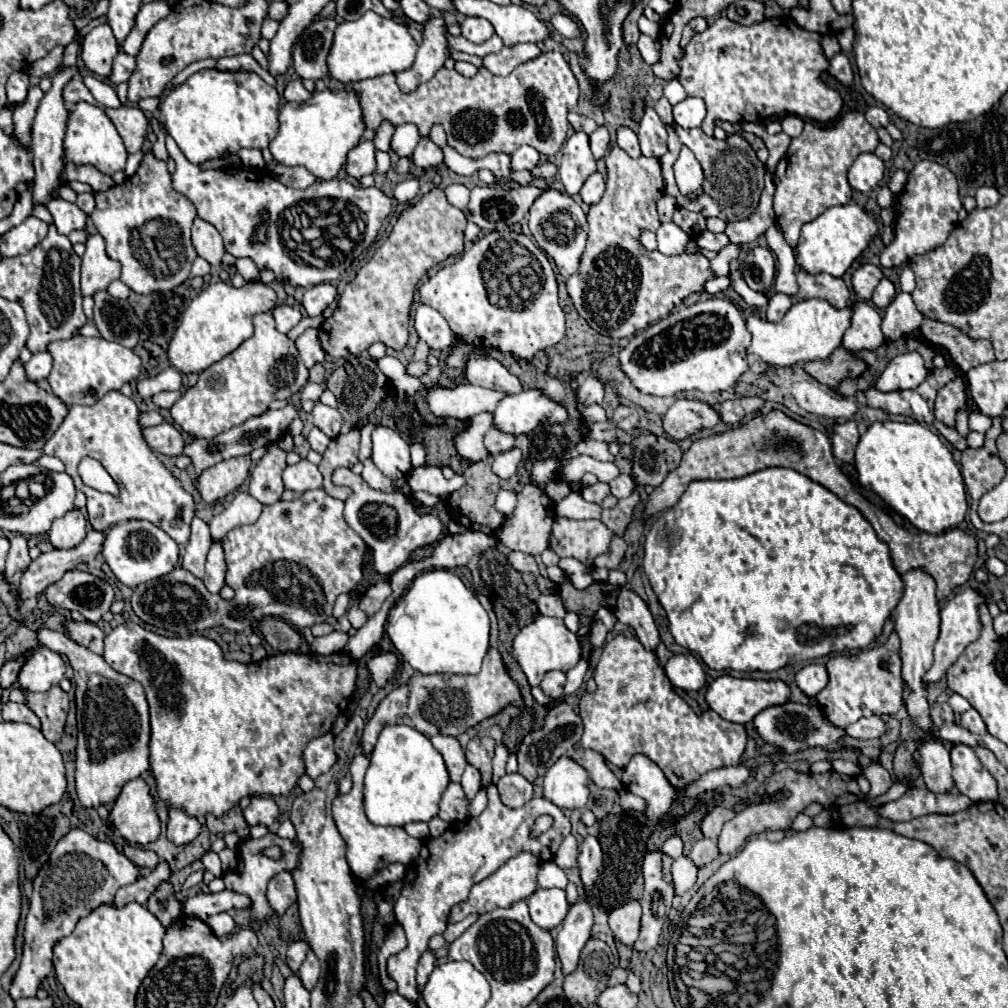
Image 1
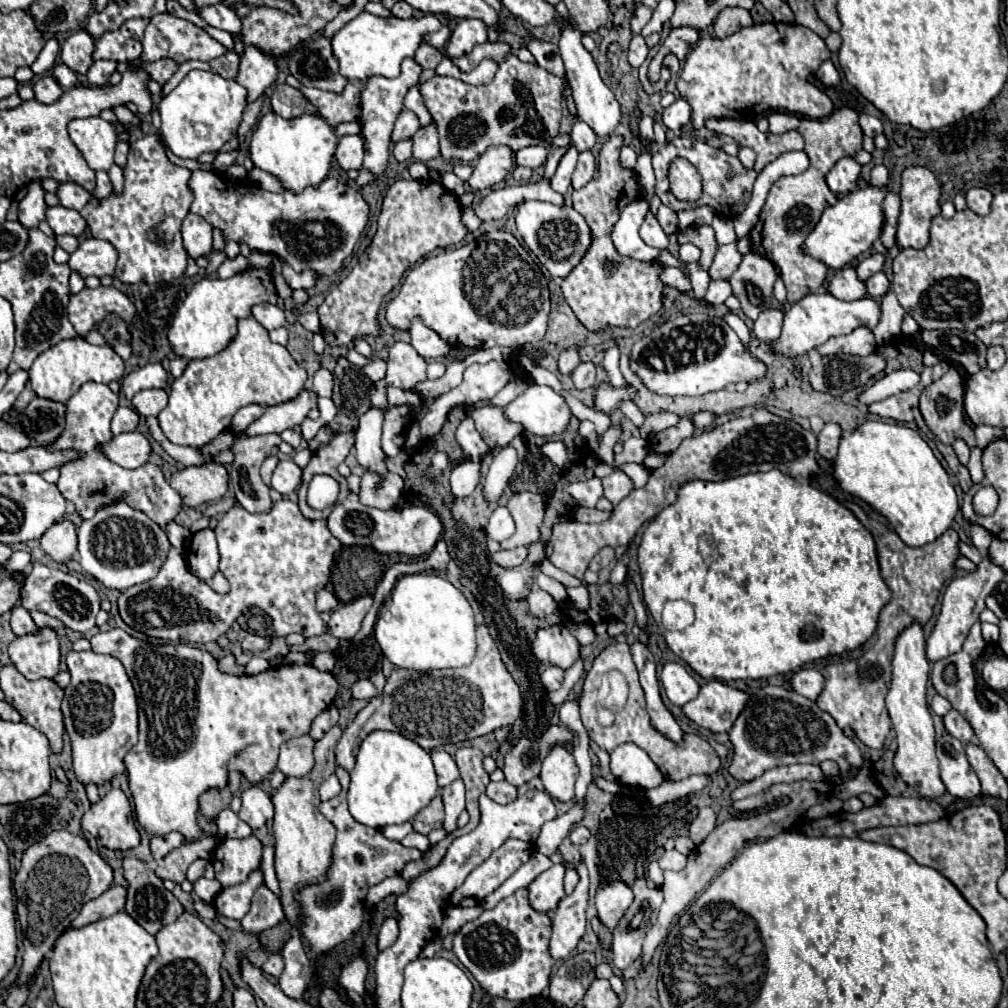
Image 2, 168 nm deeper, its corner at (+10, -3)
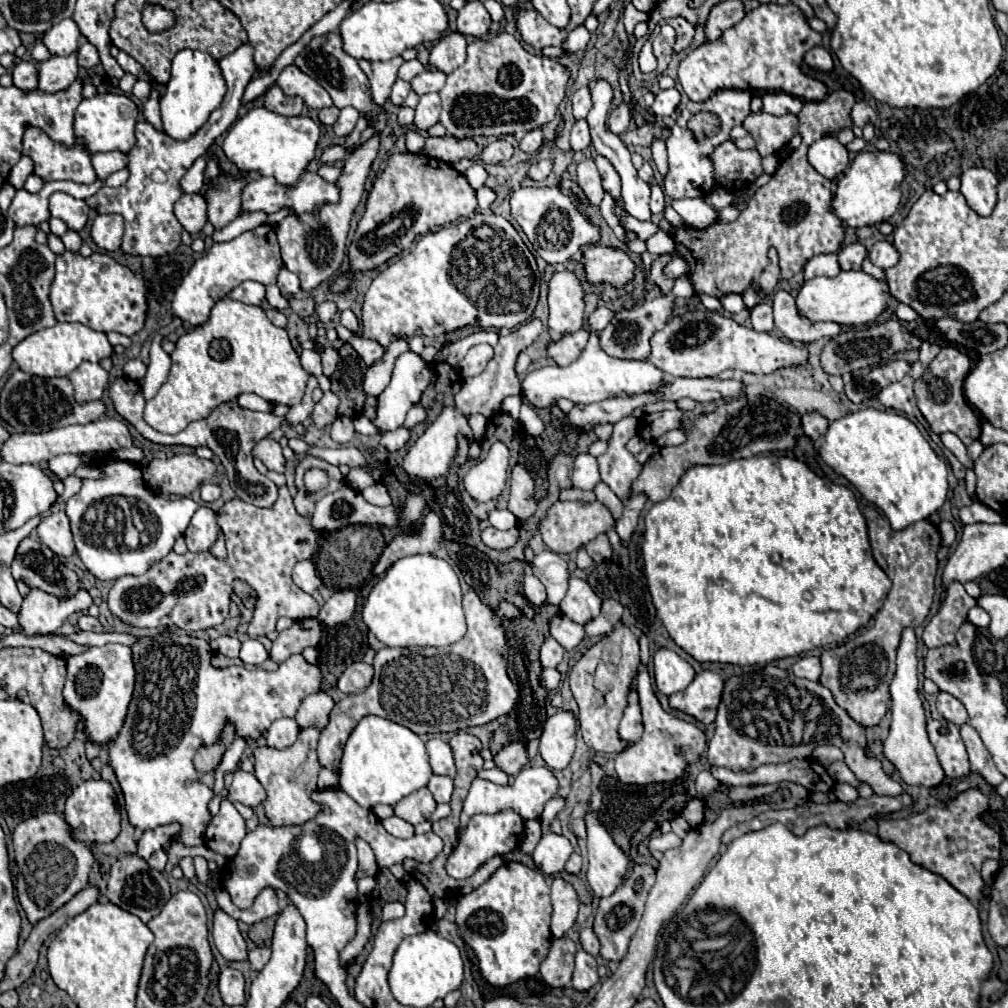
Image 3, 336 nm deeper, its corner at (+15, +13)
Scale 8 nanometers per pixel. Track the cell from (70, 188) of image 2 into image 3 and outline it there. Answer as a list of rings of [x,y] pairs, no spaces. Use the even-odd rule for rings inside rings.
[[[27,128],[23,152],[33,158],[33,172],[39,174],[45,182],[69,180],[77,184],[91,184],[97,178],[87,150],[83,150],[79,144],[73,148],[63,148],[47,138],[39,128]]]

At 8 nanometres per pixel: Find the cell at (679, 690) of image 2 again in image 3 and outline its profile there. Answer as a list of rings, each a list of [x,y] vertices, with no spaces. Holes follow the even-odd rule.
[[[667,648],[657,650],[653,664],[655,664],[655,684],[665,696],[685,690],[695,678],[695,670],[691,668],[691,664],[673,650]]]

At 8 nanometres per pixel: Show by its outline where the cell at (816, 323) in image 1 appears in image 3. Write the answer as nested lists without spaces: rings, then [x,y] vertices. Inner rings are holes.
[[[841,272],[835,278],[813,278],[803,282],[803,286],[797,292],[795,304],[801,316],[813,322],[837,322],[843,326],[865,326],[875,322],[875,318],[887,308],[889,302],[889,290],[887,284],[877,282],[869,274],[861,272]]]

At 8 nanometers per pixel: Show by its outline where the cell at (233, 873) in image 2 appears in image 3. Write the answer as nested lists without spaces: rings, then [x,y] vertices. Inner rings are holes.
[[[223,800],[219,814],[213,816],[211,824],[207,826],[205,844],[213,852],[229,860],[237,854],[245,834],[247,834],[247,828],[245,828],[243,816],[235,810],[235,806],[229,800]]]

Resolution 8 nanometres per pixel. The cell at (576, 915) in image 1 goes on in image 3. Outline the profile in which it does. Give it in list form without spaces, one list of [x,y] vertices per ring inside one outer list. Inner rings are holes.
[[[557,876],[551,884],[551,904],[553,904],[551,934],[555,938],[561,938],[575,924],[579,910],[579,898],[575,888],[569,882],[565,882],[561,876]]]

